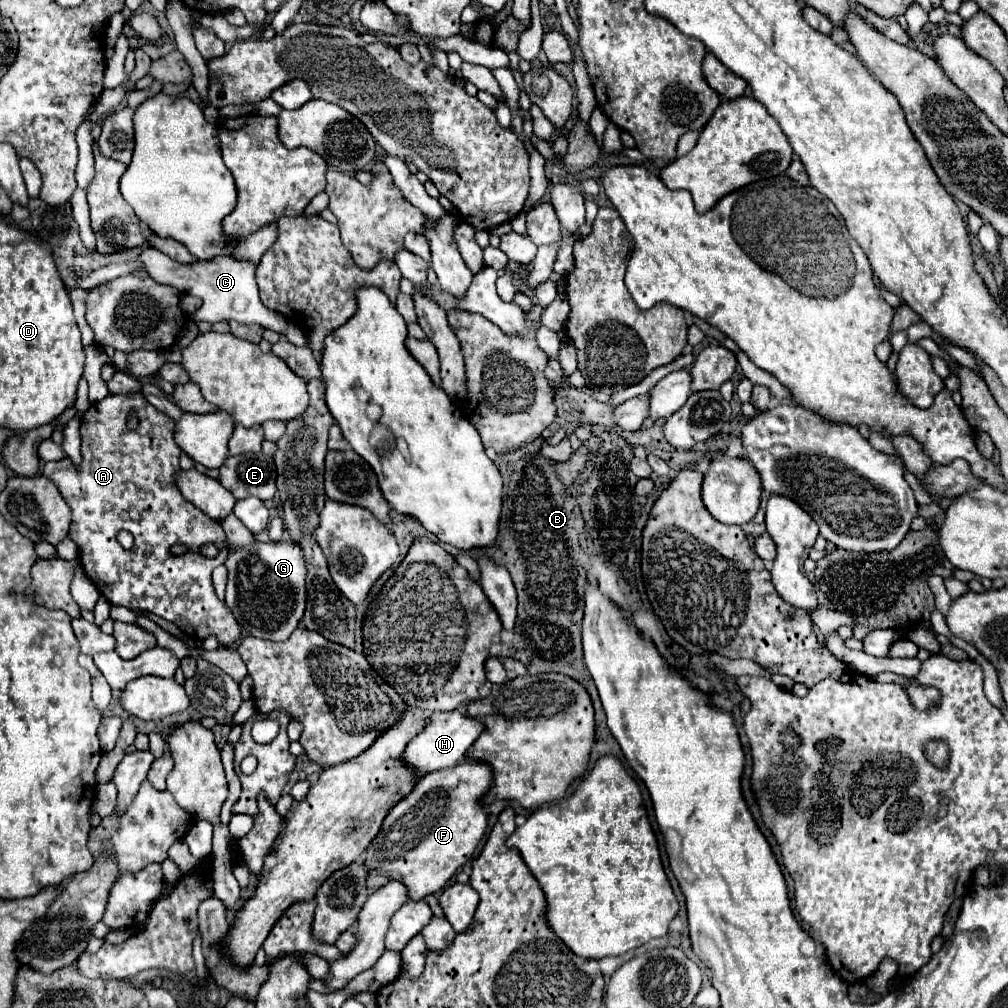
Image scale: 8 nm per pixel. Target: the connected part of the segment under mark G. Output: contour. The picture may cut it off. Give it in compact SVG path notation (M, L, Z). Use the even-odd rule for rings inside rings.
M229 514L223 522L227 534L229 558L225 562L229 570L225 602L243 628L243 636L255 636L261 640L283 642L299 626L305 612L307 592L307 560L295 540L281 542L257 542L251 530L239 522L235 514Z

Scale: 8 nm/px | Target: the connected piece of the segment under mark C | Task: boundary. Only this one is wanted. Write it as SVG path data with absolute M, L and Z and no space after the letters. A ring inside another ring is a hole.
M145 248L137 256L137 260L141 262L143 272L147 272L155 282L175 286L179 292L191 294L191 296L197 296L203 300L203 306L193 314L195 322L205 320L205 322L213 324L219 320L237 320L241 324L259 324L263 328L269 328L273 332L287 336L287 340L295 346L307 344L305 328L297 326L295 322L291 322L263 306L263 302L259 300L259 288L257 288L257 280L255 280L257 266L251 264L249 260L243 262L233 256L223 256L223 258L211 260L211 262L195 262L193 266L187 266L187 264L179 264L179 262L171 260L157 248Z

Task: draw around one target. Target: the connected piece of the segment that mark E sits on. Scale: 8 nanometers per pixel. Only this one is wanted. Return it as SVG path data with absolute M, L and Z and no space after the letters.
M263 452L229 456L219 468L219 482L237 498L259 496L271 500L275 496L275 464Z

